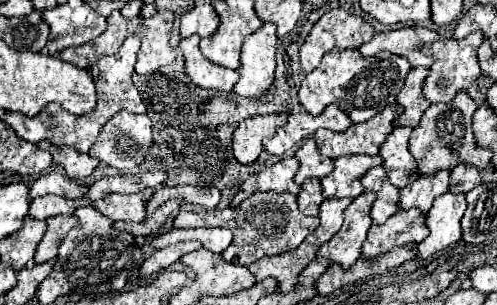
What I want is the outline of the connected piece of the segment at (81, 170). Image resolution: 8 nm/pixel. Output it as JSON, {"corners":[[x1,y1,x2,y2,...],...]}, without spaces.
{"corners":[[40,142,38,148,48,150,56,164,62,164,66,170,66,176,72,180,82,180,92,174,92,170,98,166,98,158,90,154,82,154,76,150,70,150,70,146,54,146,50,142]]}

